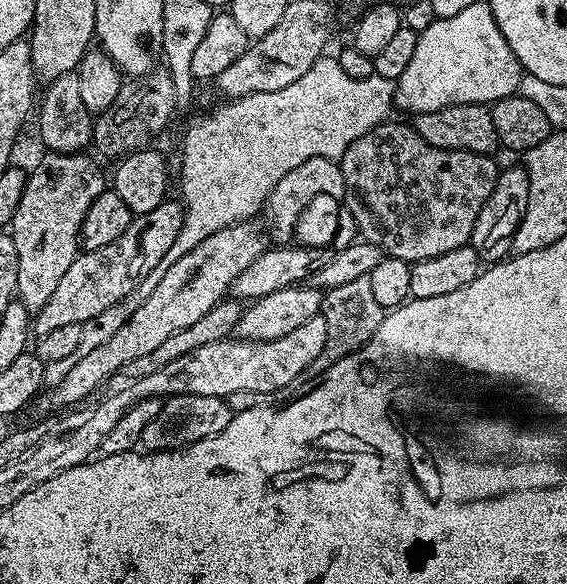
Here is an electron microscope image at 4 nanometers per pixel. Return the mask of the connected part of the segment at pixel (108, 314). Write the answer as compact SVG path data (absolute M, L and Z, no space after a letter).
M323 56L316 60L316 64L312 64L312 68L308 68L308 72L304 72L304 76L300 76L300 80L288 84L288 88L280 88L280 92L256 92L243 98L231 97L223 101L226 102L223 106L216 107L207 118L192 123L186 139L182 142L180 202L184 207L184 212L183 226L179 234L169 245L168 252L165 252L160 262L140 280L128 296L124 296L116 304L109 305L104 312L99 312L96 316L82 322L79 346L67 357L47 363L45 385L50 388L58 386L60 380L68 374L69 369L73 369L81 357L88 356L93 349L107 341L121 325L126 324L128 316L132 316L132 312L136 312L136 308L140 308L140 304L144 304L144 300L152 296L164 272L168 272L168 268L172 268L172 264L176 264L180 256L192 252L192 248L196 248L200 240L208 240L212 232L223 230L225 226L253 219L255 217L253 214L257 210L259 213L265 207L266 197L272 192L272 188L276 188L276 184L284 176L288 176L292 168L300 168L304 160L313 158L341 159L343 152L356 140L360 140L364 132L387 121L391 115L390 110L393 111L394 108L396 86L395 79L380 77L376 73L372 77L364 78L348 76L348 72L340 68L337 57Z

